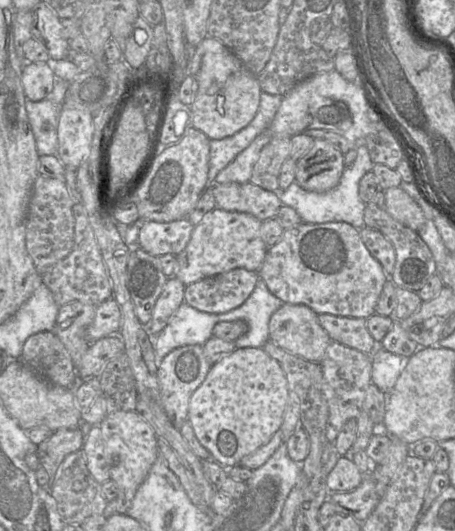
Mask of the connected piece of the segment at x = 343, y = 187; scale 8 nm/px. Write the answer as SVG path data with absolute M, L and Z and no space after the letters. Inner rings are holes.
M359 143L356 147L357 156L352 165L345 167L339 183L327 192L313 192L303 189L297 182L293 182L285 190L280 188L276 193L283 205L292 207L301 217L304 223L322 224L328 222L346 222L360 230L365 226L364 211L366 203L359 196L359 182L361 178L372 171L372 162L369 151L364 143Z

